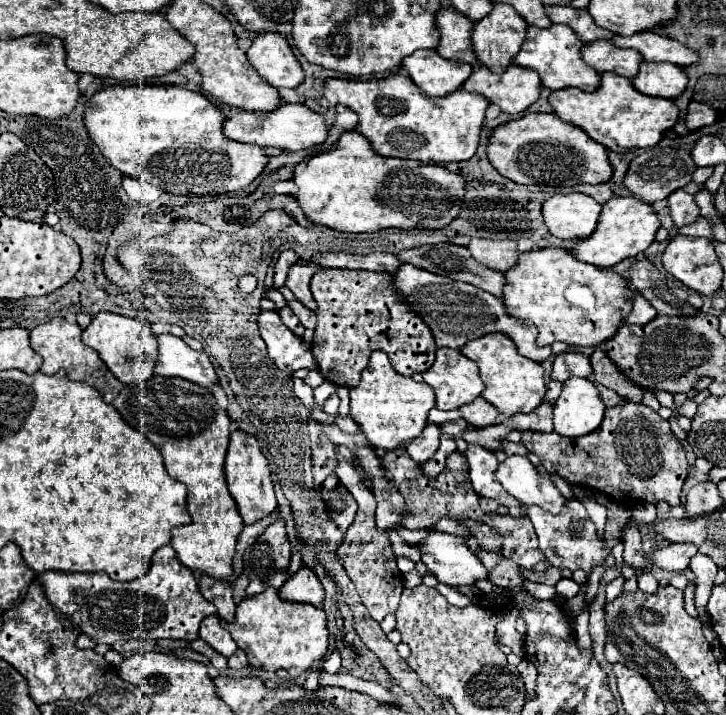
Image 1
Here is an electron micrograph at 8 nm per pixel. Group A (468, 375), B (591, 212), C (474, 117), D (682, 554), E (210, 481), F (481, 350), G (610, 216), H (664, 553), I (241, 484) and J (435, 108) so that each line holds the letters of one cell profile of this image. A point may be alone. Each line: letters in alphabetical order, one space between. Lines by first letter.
A
B
C J
D H
E
F
G
I

